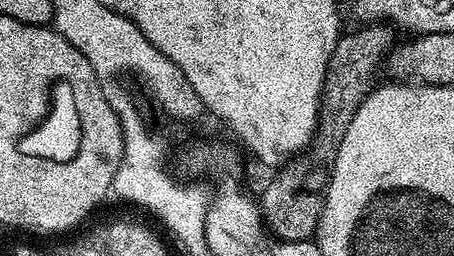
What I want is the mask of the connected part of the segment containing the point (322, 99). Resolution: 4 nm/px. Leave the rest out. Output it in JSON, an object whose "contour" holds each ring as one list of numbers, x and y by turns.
{"contour":[[367,22,356,32,344,31,340,35,337,46,329,58,329,66,325,70,325,82,321,86,319,95,319,125,310,144,295,157,287,161,278,169,279,172,263,188,263,197,258,197,259,213,263,215,264,225,276,240,311,240,315,235,323,203,327,197,327,187,331,181,331,168,335,164,335,152,341,146,341,138,345,138,345,130,349,130,349,122,353,122,353,114,361,106,361,102,376,87,375,75,379,67,384,67,385,61,390,57,391,49,396,47,396,29,386,22]]}

